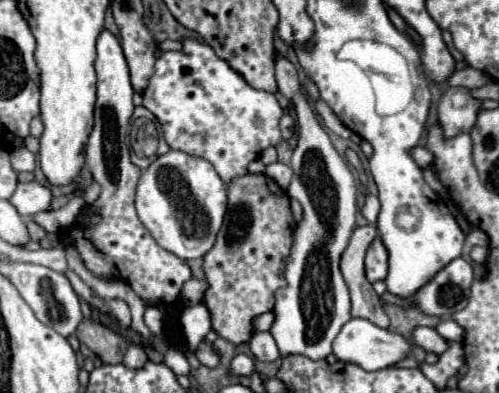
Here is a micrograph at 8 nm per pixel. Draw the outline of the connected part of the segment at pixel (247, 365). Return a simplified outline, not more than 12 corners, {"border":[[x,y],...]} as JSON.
{"border":[[236,355],[228,365],[232,377],[250,377],[256,371],[248,355]]}

